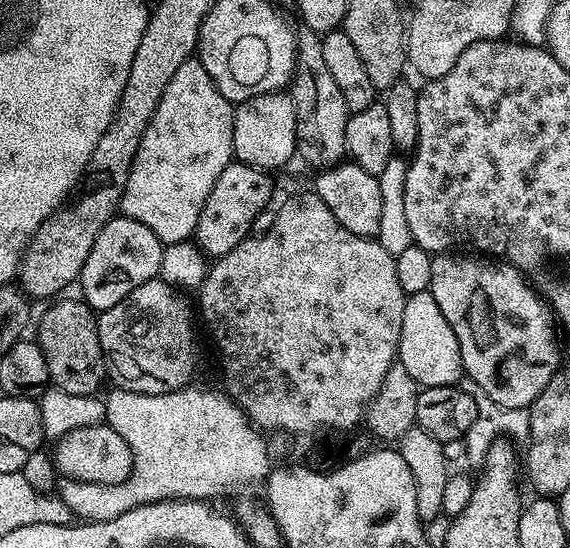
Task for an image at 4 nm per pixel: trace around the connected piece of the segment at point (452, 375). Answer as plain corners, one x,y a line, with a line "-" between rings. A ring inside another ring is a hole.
429,290
406,297
396,360
422,388
457,385
461,381
458,379
463,379
460,346
456,342
456,334
452,334
448,318
440,314
440,306
436,306
436,298

